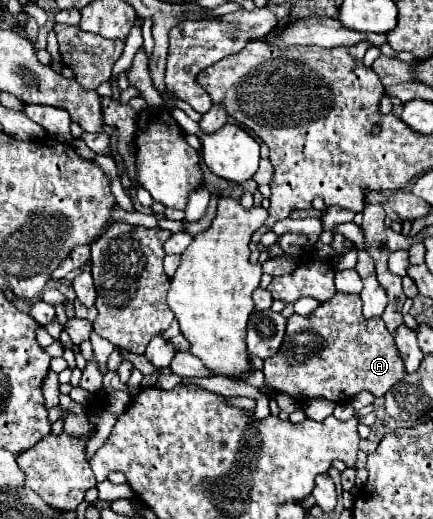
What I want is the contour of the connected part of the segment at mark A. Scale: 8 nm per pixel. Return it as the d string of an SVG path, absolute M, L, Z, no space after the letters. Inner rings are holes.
M335 293L329 303L321 303L313 313L291 315L279 353L265 359L265 381L297 401L323 397L343 403L361 391L383 397L405 377L405 367L383 319L365 319L361 307L359 295Z

